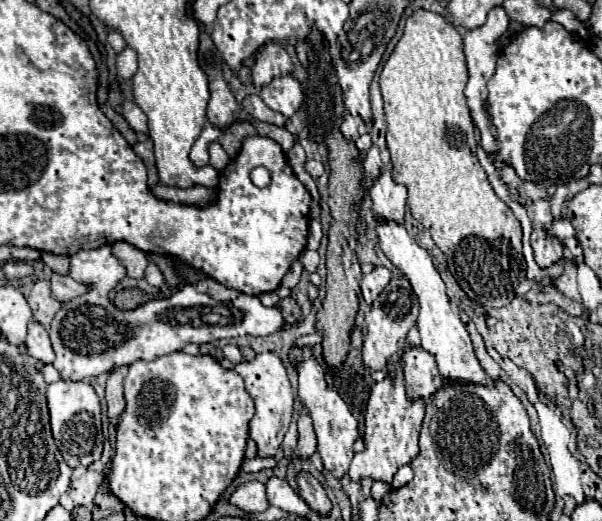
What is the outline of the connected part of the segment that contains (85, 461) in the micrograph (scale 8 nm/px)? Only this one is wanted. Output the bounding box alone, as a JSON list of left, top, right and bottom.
[46,381,102,467]

